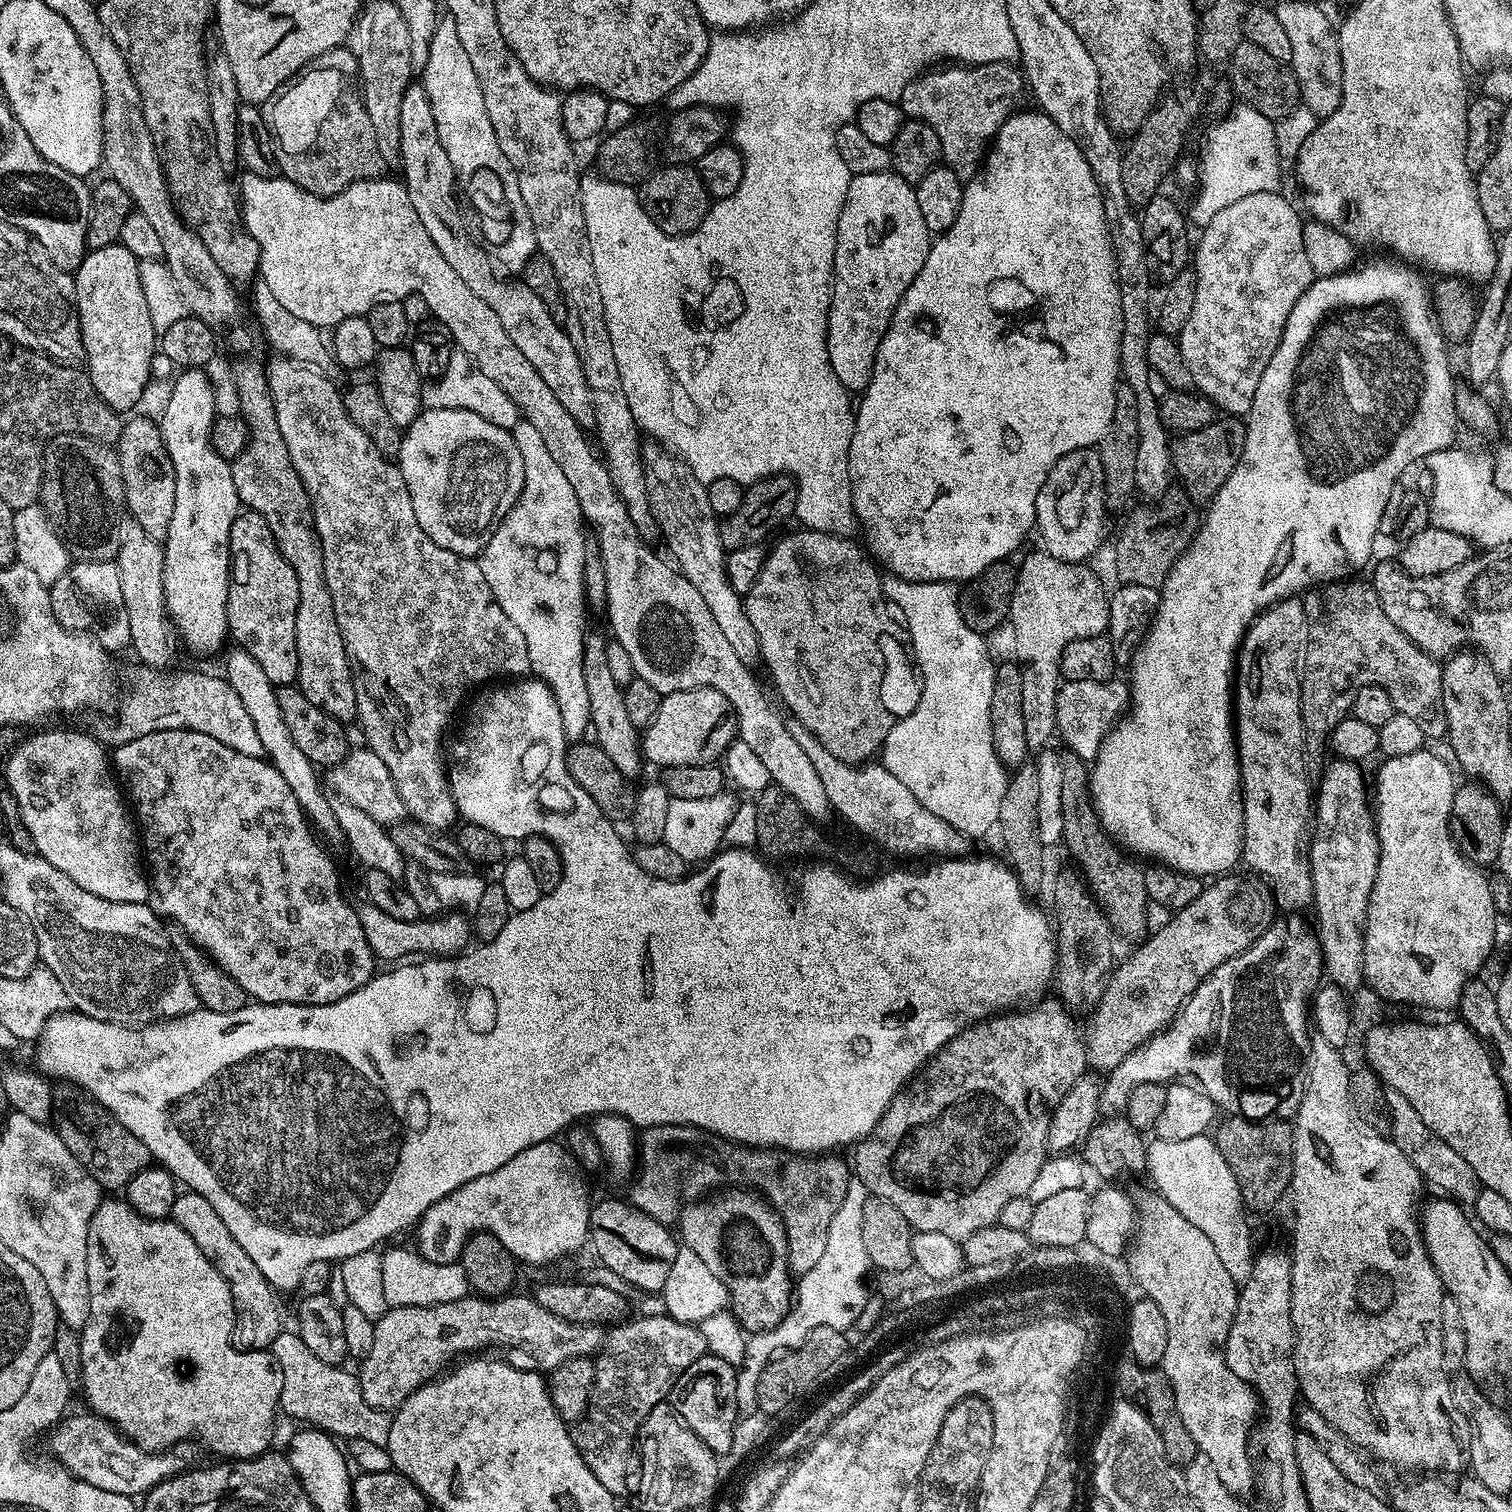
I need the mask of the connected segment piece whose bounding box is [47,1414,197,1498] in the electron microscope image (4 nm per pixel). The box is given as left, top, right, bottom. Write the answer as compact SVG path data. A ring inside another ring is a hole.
M65 1415L60 1423L47 1433L48 1448L56 1455L57 1465L82 1482L98 1486L98 1490L140 1498L162 1481L177 1476L180 1472L189 1471L197 1463L195 1443L181 1442L163 1450L149 1450L125 1436L105 1416L72 1415Z

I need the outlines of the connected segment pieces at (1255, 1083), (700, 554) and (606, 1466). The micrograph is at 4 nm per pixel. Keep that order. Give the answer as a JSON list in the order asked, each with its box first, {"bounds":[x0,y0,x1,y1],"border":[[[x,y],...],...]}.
[{"bounds":[1100,935,1322,1118],"border":[[[1272,935],[1259,936],[1245,952],[1222,962],[1222,966],[1215,968],[1190,993],[1167,1028],[1151,1036],[1110,1069],[1108,1081],[1105,1079],[1100,1085],[1101,1113],[1123,1113],[1130,1102],[1131,1091],[1142,1086],[1142,1082],[1167,1085],[1177,1078],[1191,1078],[1217,1109],[1228,1114],[1288,1118],[1296,1113],[1308,1081],[1307,1063],[1312,1055],[1313,1037],[1310,1001],[1322,980],[1322,951],[1315,935]]]},{"bounds":[640,439,760,657],"border":[[[645,439],[640,445],[640,453],[644,459],[648,501],[659,535],[664,535],[668,543],[667,555],[690,582],[690,586],[702,594],[702,602],[710,606],[710,614],[714,614],[714,622],[718,622],[718,630],[722,630],[726,642],[730,642],[740,656],[759,657],[760,639],[754,632],[754,626],[750,626],[750,618],[744,609],[744,596],[734,590],[728,577],[726,549],[720,537],[718,517],[710,506],[707,487],[696,477],[694,470],[690,470],[685,460],[681,460],[677,453],[659,440]]]},{"bounds":[574,1314,709,1494],"border":[[[644,1314],[641,1320],[626,1323],[607,1333],[604,1346],[595,1357],[596,1381],[592,1387],[590,1411],[579,1421],[580,1433],[577,1431],[574,1436],[586,1466],[590,1466],[590,1474],[613,1494],[621,1494],[628,1488],[627,1474],[616,1473],[616,1467],[620,1464],[620,1456],[624,1460],[631,1456],[633,1459],[637,1436],[647,1415],[654,1406],[669,1399],[676,1379],[709,1351],[695,1323],[676,1321],[667,1314]]]}]

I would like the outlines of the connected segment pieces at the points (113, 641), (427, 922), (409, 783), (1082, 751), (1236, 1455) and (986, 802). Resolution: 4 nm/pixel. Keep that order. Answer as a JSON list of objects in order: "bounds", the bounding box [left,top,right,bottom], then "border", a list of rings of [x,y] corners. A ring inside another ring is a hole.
[{"bounds":[50,560,131,654],"border":[[[81,560],[69,563],[66,574],[50,585],[54,618],[71,632],[91,631],[97,642],[113,654],[131,645],[130,618],[126,618],[126,602],[122,602],[122,586],[118,582],[118,566],[111,560]]]},{"bounds":[356,902,472,962],"border":[[[368,902],[372,904],[359,905],[356,908],[358,914],[358,920],[362,925],[362,932],[366,937],[367,945],[370,946],[372,955],[375,959],[382,960],[396,960],[392,962],[398,962],[402,959],[411,957],[408,956],[414,952],[420,952],[416,954],[423,954],[426,956],[433,956],[436,958],[443,958],[445,956],[459,955],[468,945],[469,938],[472,938],[472,927],[469,919],[460,912],[448,912],[444,915],[432,917],[429,919],[421,918],[418,920],[404,920],[394,918],[391,911],[388,911],[374,905],[374,902]]]},{"bounds":[266,354,532,830],"border":[[[279,354],[273,355],[273,357],[273,360],[266,364],[268,393],[272,395],[272,409],[278,418],[278,430],[282,430],[286,450],[290,450],[290,462],[294,462],[294,470],[298,470],[304,483],[304,489],[308,491],[308,497],[312,503],[312,518],[316,522],[316,533],[324,551],[326,586],[330,590],[330,598],[334,606],[338,630],[342,634],[344,649],[348,652],[348,659],[356,671],[354,679],[356,681],[358,724],[364,727],[364,736],[368,739],[365,740],[367,747],[371,748],[374,754],[378,754],[378,758],[382,758],[382,762],[386,762],[386,770],[390,770],[390,774],[394,778],[394,786],[398,790],[402,802],[408,807],[408,813],[415,823],[424,824],[433,830],[448,830],[452,823],[454,823],[453,825],[457,823],[458,813],[452,791],[448,788],[445,761],[440,761],[440,743],[444,740],[444,731],[447,730],[448,723],[451,722],[452,715],[456,712],[456,707],[463,702],[464,695],[466,695],[466,700],[469,693],[477,686],[483,685],[493,678],[504,678],[500,676],[524,678],[532,672],[530,650],[526,650],[526,638],[522,634],[522,630],[518,630],[518,626],[514,626],[514,622],[510,622],[510,618],[506,618],[502,606],[498,606],[490,586],[484,580],[479,563],[475,559],[459,556],[438,546],[438,542],[430,539],[422,530],[422,526],[418,526],[418,522],[414,518],[414,502],[410,502],[410,490],[406,486],[406,478],[402,478],[399,463],[382,455],[374,446],[374,442],[370,442],[370,438],[366,438],[366,434],[362,434],[362,430],[358,430],[358,426],[354,426],[350,414],[346,414],[341,389],[336,389],[316,369],[319,367],[313,366],[311,363],[291,360],[289,356]]]},{"bounds":[1056,678,1130,762],"border":[[[1120,678],[1111,680],[1064,680],[1057,690],[1056,700],[1056,731],[1059,739],[1064,739],[1064,744],[1068,747],[1067,751],[1079,760],[1085,762],[1095,761],[1100,753],[1100,747],[1105,736],[1116,727],[1118,721],[1125,715],[1126,709],[1130,704],[1130,688],[1124,684]]]},{"bounds":[1126,1194,1262,1498],"border":[[[1159,1194],[1151,1195],[1139,1201],[1136,1245],[1127,1249],[1126,1261],[1135,1287],[1141,1288],[1166,1317],[1168,1337],[1162,1370],[1174,1390],[1178,1414],[1182,1414],[1199,1455],[1210,1458],[1226,1490],[1244,1498],[1254,1488],[1248,1441],[1262,1405],[1256,1391],[1230,1370],[1221,1348],[1236,1313],[1238,1281],[1222,1266],[1214,1242],[1201,1228],[1178,1214]]]},{"bounds":[882,574,1010,834],"border":[[[888,574],[883,577],[882,583],[884,585],[884,596],[888,599],[889,605],[894,606],[895,611],[902,617],[902,624],[906,629],[907,639],[910,641],[910,652],[914,657],[914,664],[918,669],[918,679],[920,682],[920,701],[918,706],[913,708],[907,716],[903,716],[886,734],[882,749],[884,768],[890,770],[890,774],[894,774],[894,778],[898,778],[898,782],[902,782],[902,786],[906,786],[906,790],[910,790],[910,794],[914,794],[914,798],[918,798],[918,802],[922,806],[926,806],[926,810],[930,810],[932,814],[938,814],[938,818],[950,822],[959,832],[965,834],[992,832],[996,828],[998,808],[1001,805],[1003,796],[1006,794],[1010,772],[1006,765],[1000,761],[994,748],[994,734],[990,726],[990,694],[994,694],[994,674],[996,670],[994,660],[988,657],[988,648],[984,645],[985,637],[981,633],[970,630],[970,626],[966,626],[966,622],[960,613],[961,589],[953,581],[914,582],[901,576]]]}]

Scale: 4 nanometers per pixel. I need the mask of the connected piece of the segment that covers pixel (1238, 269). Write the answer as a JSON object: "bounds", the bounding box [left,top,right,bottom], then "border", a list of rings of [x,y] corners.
{"bounds":[1178,191,1314,418],"border":[[[1279,191],[1259,192],[1250,194],[1250,198],[1242,198],[1238,202],[1233,202],[1231,206],[1226,206],[1226,210],[1218,210],[1210,222],[1203,225],[1200,241],[1194,244],[1194,271],[1196,274],[1196,293],[1194,294],[1194,310],[1190,310],[1190,318],[1186,318],[1186,326],[1178,334],[1182,358],[1186,358],[1186,366],[1190,366],[1192,383],[1195,391],[1201,396],[1208,397],[1221,413],[1231,414],[1236,418],[1247,417],[1254,402],[1254,390],[1258,390],[1258,382],[1262,382],[1262,374],[1274,358],[1274,350],[1278,350],[1278,342],[1284,333],[1286,318],[1290,318],[1290,310],[1294,310],[1294,302],[1302,298],[1302,294],[1312,285],[1314,273],[1310,264],[1310,258],[1306,254],[1306,246],[1302,242],[1302,230],[1304,224],[1300,216],[1296,213],[1296,208],[1287,200],[1280,196]]]}

